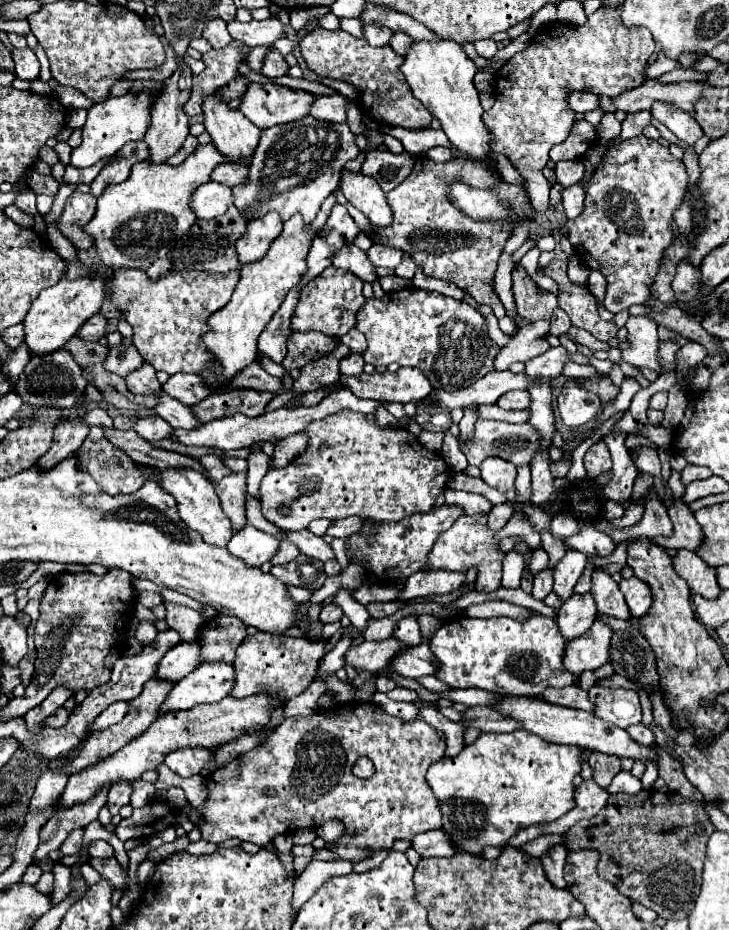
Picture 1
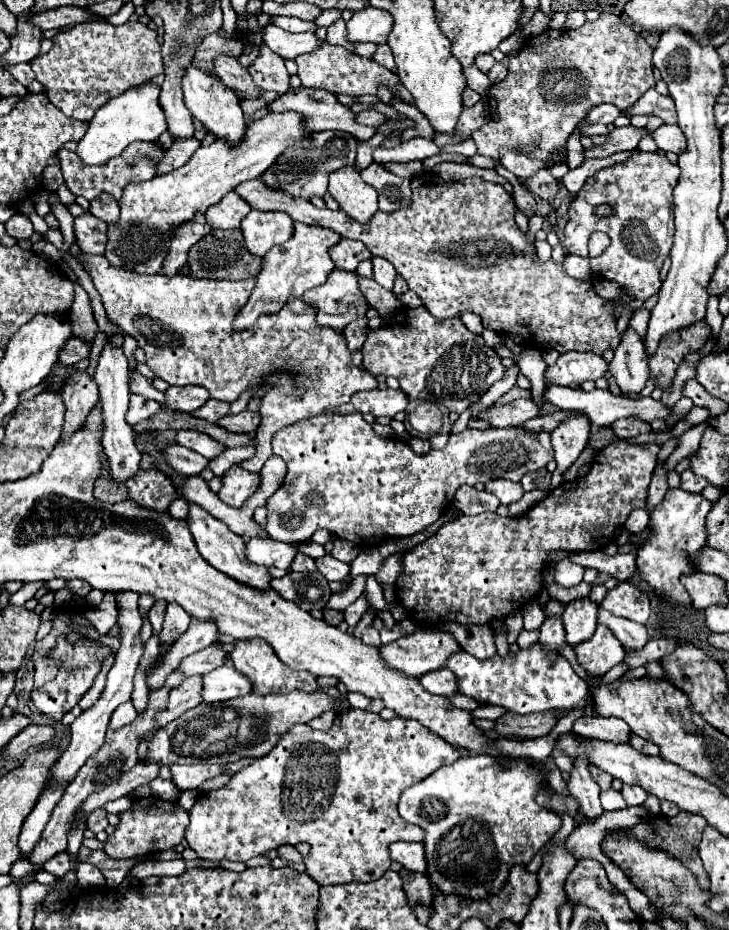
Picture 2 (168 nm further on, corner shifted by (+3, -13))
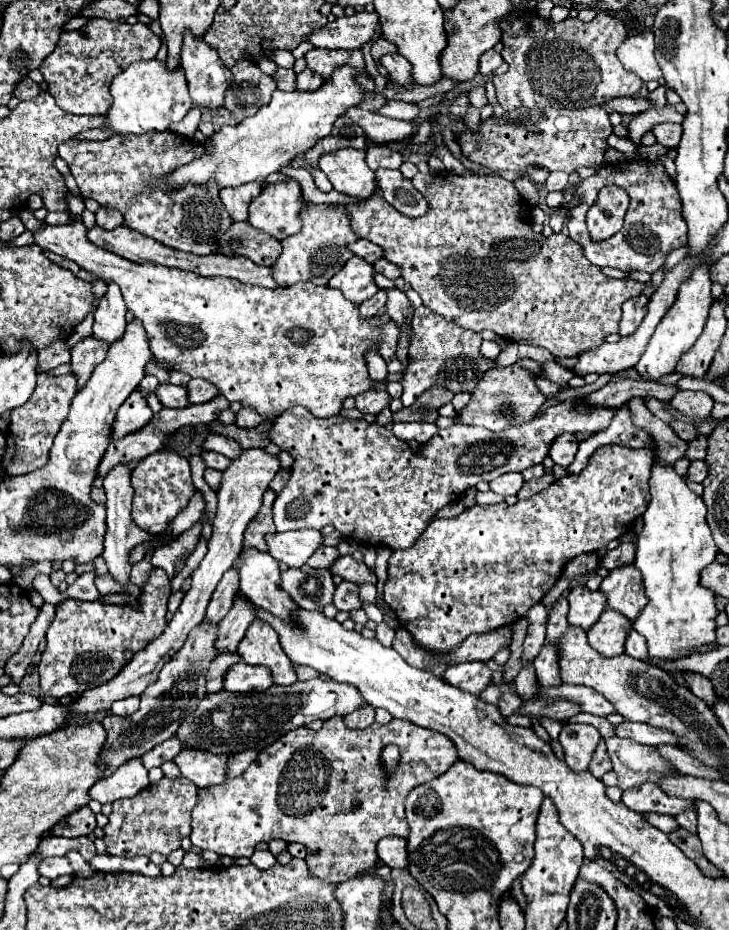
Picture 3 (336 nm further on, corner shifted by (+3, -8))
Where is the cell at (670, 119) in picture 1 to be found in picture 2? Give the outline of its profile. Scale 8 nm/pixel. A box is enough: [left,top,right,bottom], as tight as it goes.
[651,124,685,152]

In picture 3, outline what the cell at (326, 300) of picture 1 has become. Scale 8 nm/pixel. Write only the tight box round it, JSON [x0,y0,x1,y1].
[329,257,379,305]

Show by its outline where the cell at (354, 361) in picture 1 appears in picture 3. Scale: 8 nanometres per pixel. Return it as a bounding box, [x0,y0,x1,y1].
[33,215,389,421]

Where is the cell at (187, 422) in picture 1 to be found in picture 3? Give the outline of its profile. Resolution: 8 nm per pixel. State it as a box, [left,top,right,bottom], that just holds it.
[203,433,241,459]

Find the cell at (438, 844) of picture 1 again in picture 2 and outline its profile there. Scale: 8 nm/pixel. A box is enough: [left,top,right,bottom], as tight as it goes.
[389,842,427,872]

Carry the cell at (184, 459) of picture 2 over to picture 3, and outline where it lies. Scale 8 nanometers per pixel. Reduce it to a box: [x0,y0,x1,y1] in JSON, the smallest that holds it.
[201,451,229,471]

